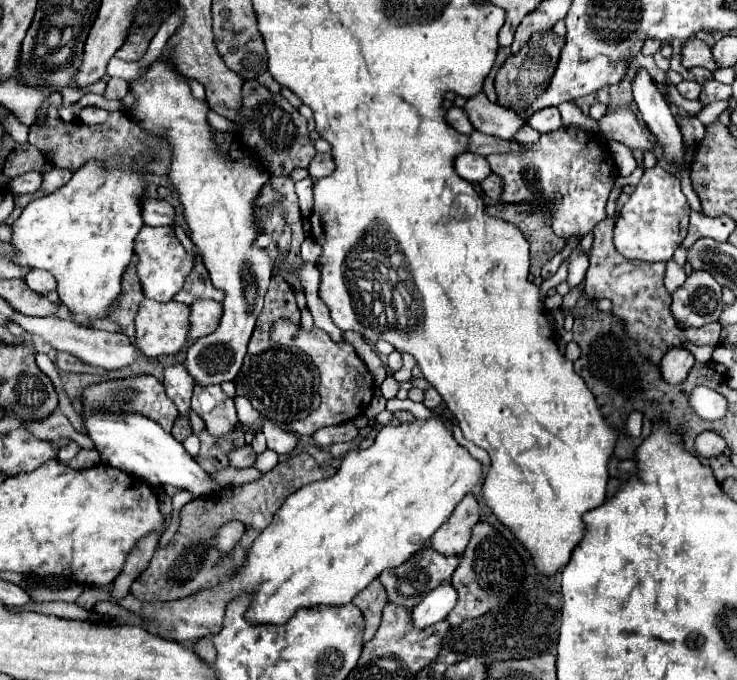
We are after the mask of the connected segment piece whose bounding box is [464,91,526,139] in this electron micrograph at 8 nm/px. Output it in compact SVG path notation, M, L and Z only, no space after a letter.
M482 91L470 97L464 109L476 131L500 139L514 139L516 133L526 125L526 121L514 109L502 107L498 103L490 103Z

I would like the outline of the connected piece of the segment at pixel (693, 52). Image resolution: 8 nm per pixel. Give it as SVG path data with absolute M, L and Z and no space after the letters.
M698 38L688 40L682 47L682 64L685 68L704 67L716 71L716 63L712 59L710 48Z

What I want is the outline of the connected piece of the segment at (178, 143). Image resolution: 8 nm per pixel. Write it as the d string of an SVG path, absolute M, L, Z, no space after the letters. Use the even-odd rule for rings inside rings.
M162 59L154 61L142 79L130 83L130 91L138 97L132 115L140 119L140 127L154 135L164 135L172 145L174 155L170 177L176 187L174 191L184 205L192 243L198 247L214 287L226 291L224 313L218 329L188 347L186 369L202 387L234 381L248 351L248 339L262 311L264 293L272 277L270 257L264 249L252 245L256 239L252 201L258 195L258 189L270 179L270 173L260 169L262 165L250 157L234 161L230 155L220 155L216 151L206 121L208 105L194 99L188 83L162 63ZM162 127L166 131L162 131Z

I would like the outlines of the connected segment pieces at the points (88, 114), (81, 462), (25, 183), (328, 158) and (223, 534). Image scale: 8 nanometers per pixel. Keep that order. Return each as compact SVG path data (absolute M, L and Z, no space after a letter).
M86 106L79 114L80 121L86 125L102 125L109 117L109 111L97 106Z
M80 449L80 453L68 461L66 465L74 467L74 469L88 469L94 465L100 465L100 453L98 451L88 451L88 449Z
M28 171L20 177L16 177L12 183L10 183L10 191L14 195L22 195L22 193L36 193L38 187L42 183L42 175L38 171Z
M316 153L316 157L312 159L310 167L308 167L312 179L322 179L328 177L334 171L334 161L330 153Z
M224 523L224 527L220 527L220 531L216 533L216 549L222 553L232 553L236 543L242 539L244 535L244 525L242 523Z

